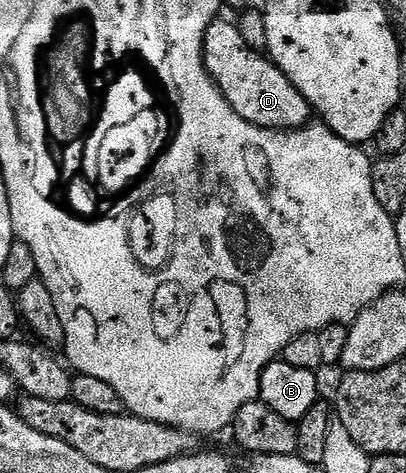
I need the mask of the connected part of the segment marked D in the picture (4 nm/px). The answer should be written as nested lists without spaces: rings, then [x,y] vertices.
[[[218,17],[206,29],[204,67],[234,113],[238,113],[238,117],[247,123],[266,131],[294,131],[298,127],[309,126],[311,119],[308,118],[313,118],[314,112],[306,97],[298,93],[286,73],[282,73],[282,69],[278,69],[271,58],[250,50],[235,22],[227,23],[224,17]]]

